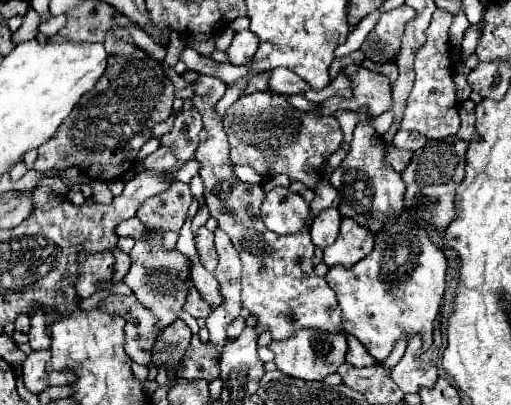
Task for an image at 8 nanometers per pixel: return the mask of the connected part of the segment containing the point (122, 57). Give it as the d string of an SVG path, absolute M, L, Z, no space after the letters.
M108 33L104 47L108 51L108 71L100 77L100 83L76 107L72 115L64 119L56 135L38 147L38 159L34 169L42 173L46 169L78 167L92 181L120 179L134 167L140 147L152 137L152 127L166 121L174 103L174 85L162 71L162 65L146 51L138 51L132 45L116 39Z

